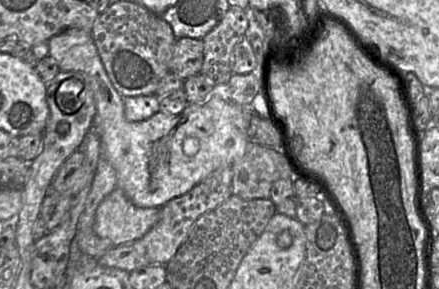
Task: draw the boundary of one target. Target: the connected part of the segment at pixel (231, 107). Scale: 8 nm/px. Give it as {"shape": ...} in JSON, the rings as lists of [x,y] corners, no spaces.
{"shape":[[[70,28],[53,36],[47,43],[48,55],[55,59],[60,71],[77,72],[88,83],[96,105],[94,125],[100,137],[101,154],[115,170],[117,187],[135,206],[161,208],[170,200],[189,192],[216,170],[232,166],[246,153],[250,143],[248,128],[254,114],[247,106],[240,106],[229,99],[212,95],[202,102],[189,103],[178,115],[159,111],[147,120],[129,122],[125,117],[123,97],[112,85],[90,31]]]}

